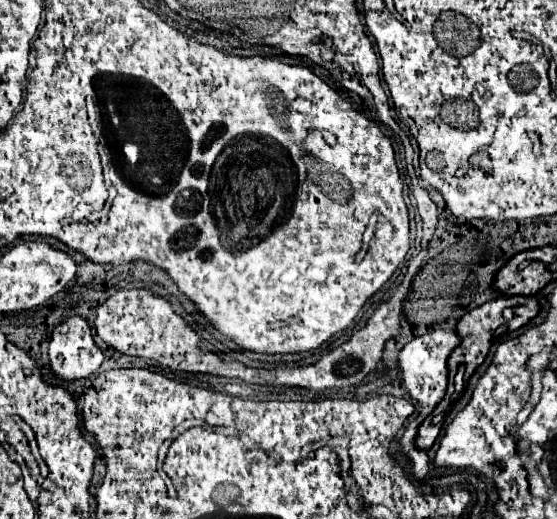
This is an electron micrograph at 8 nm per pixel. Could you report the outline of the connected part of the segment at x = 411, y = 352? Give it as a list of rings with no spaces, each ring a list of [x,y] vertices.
[[[434,329],[428,331],[426,335],[414,337],[408,341],[400,351],[398,351],[398,369],[400,369],[400,383],[406,389],[406,395],[418,401],[418,419],[426,419],[430,411],[436,407],[438,399],[446,393],[446,359],[450,351],[458,343],[456,331],[446,331],[446,329]]]

